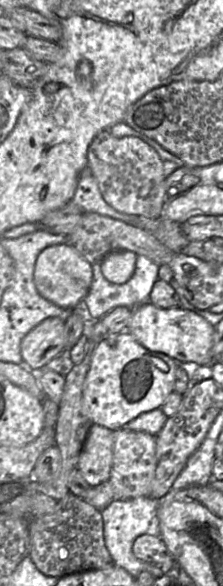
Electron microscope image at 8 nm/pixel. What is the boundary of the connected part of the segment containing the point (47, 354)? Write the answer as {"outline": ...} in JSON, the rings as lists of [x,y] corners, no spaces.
{"outline":[[[59,317],[42,321],[24,336],[20,344],[23,363],[32,372],[46,370],[43,368],[65,350],[65,321]]]}

